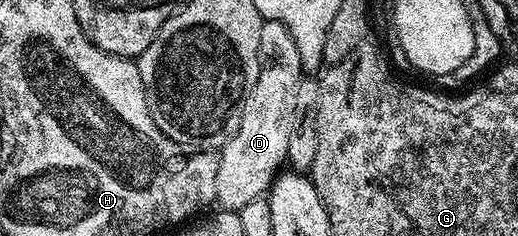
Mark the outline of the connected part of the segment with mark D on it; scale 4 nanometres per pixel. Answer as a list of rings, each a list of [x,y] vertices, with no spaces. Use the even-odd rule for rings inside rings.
[[[274,19],[264,20],[259,29],[259,61],[259,77],[255,77],[255,85],[243,105],[239,129],[235,129],[232,137],[220,148],[219,173],[215,173],[216,202],[224,210],[238,213],[243,205],[262,198],[268,192],[286,162],[295,96],[303,78],[299,49],[289,30]]]

